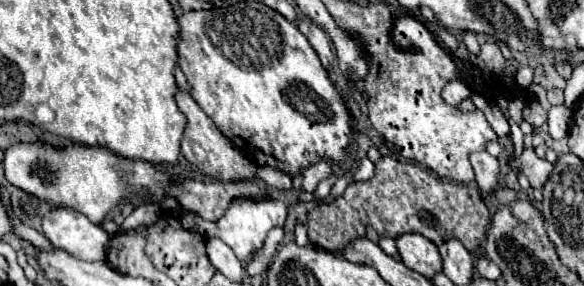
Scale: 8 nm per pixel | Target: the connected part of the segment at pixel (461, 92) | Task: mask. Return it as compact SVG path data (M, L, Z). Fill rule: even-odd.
M451 80L451 82L443 88L441 96L443 96L443 100L445 100L447 104L457 106L459 102L471 98L471 90L469 90L469 86L467 86L463 80Z

